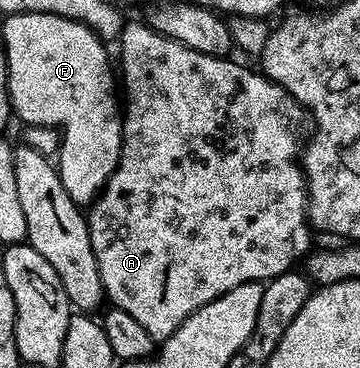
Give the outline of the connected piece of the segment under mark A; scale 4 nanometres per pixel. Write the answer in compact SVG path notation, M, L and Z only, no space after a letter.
M149 22L128 23L121 28L122 36L118 39L118 51L122 54L120 79L127 83L122 152L117 169L89 208L88 222L92 251L99 266L105 298L113 306L136 317L136 321L148 329L155 341L161 341L176 333L176 329L180 329L192 312L199 311L204 305L216 301L216 297L236 289L236 285L274 279L285 271L295 270L299 266L298 262L301 264L310 255L312 228L308 218L306 176L300 162L300 143L298 147L298 126L302 123L302 115L304 119L304 111L281 85L267 79L261 70L249 71L244 64L233 63L230 57L196 53L196 49L188 49L188 45L172 41L172 37L164 37L164 33L152 29Z

